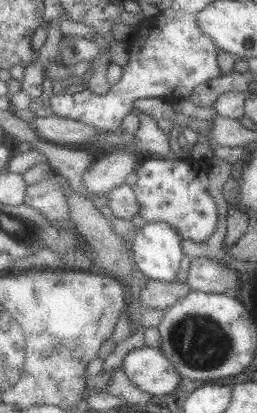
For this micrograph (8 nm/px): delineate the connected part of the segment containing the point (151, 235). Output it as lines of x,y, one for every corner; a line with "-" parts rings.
147,222
137,230
131,243
135,268
149,279
174,281
182,256
180,240
171,225

